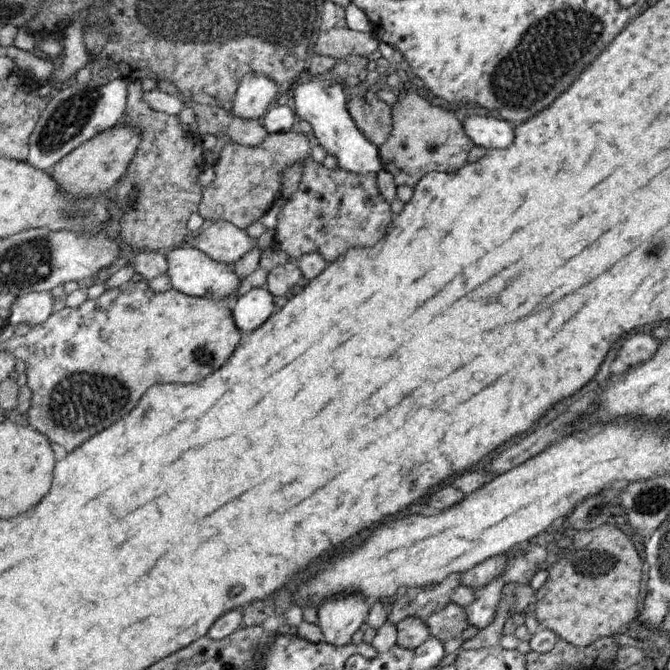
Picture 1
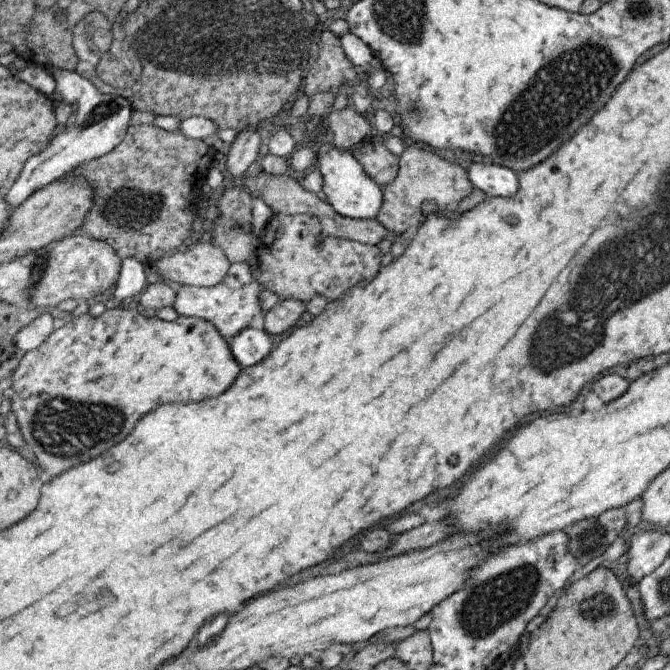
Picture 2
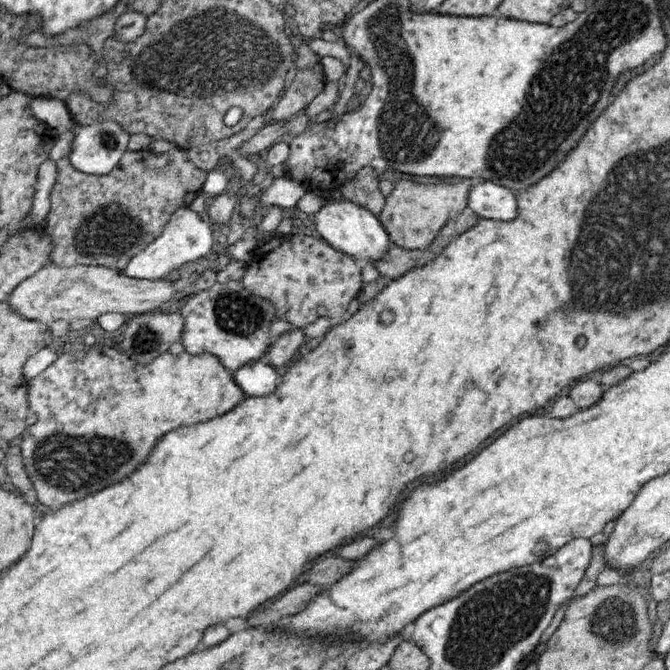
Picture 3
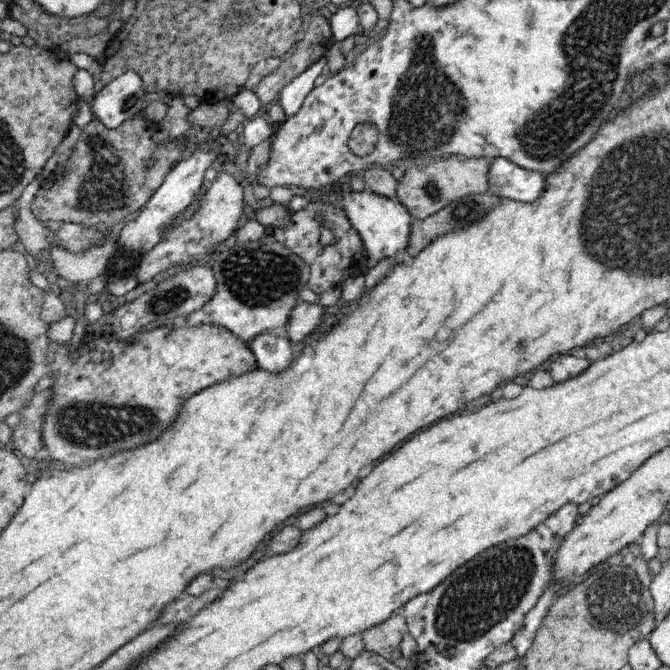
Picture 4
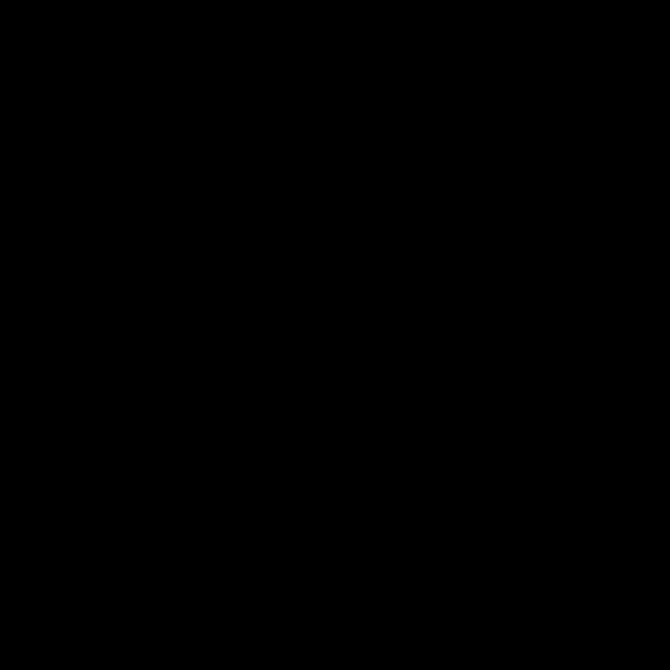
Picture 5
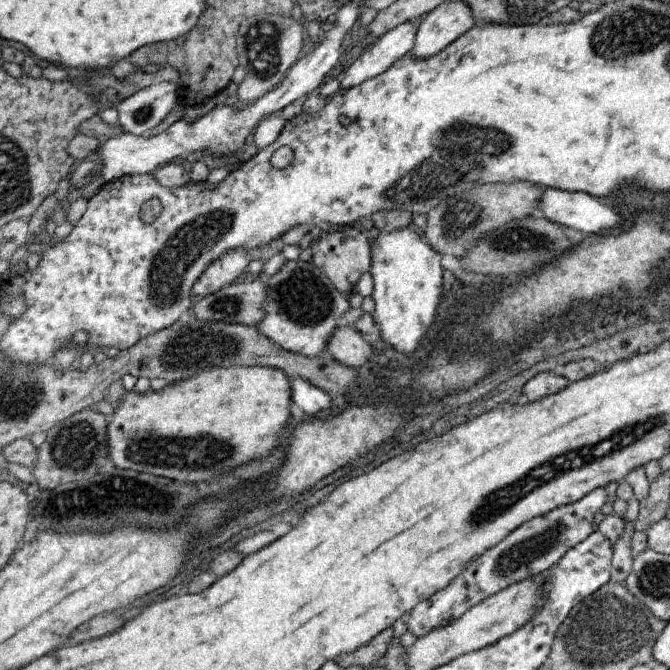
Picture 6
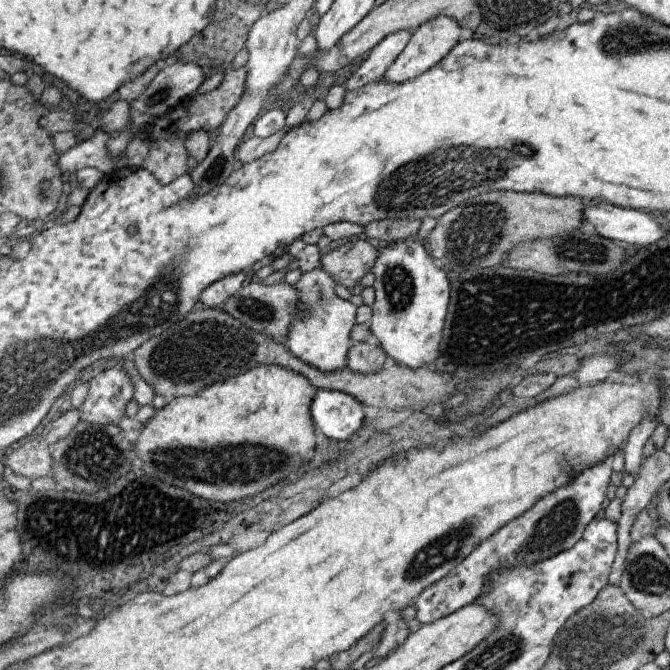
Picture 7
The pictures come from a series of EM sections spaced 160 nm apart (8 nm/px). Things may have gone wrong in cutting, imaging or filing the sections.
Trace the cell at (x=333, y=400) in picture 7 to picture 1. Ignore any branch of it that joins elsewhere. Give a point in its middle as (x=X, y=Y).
(x=252, y=308)

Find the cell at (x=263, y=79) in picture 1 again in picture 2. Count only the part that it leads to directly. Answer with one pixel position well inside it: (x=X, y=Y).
(x=241, y=154)

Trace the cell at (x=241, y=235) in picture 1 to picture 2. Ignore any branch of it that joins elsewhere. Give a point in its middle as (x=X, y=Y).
(x=206, y=266)

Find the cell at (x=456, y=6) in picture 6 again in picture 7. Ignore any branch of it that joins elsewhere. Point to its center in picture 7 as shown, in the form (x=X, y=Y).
(x=435, y=37)

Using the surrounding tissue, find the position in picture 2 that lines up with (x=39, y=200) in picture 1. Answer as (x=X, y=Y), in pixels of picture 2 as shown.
(x=37, y=221)

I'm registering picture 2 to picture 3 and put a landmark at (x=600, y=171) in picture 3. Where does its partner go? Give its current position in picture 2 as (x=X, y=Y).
(x=612, y=163)

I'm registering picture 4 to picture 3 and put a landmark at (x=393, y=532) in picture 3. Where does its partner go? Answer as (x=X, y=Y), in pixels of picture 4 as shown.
(x=389, y=500)

